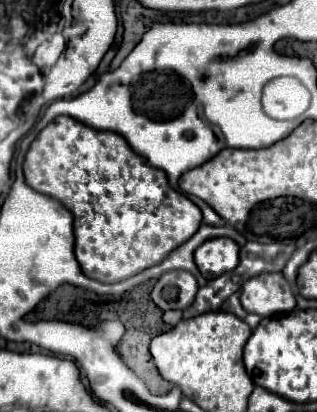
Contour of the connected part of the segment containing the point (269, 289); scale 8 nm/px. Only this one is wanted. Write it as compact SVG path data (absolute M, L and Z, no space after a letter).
M261 273L241 287L241 305L247 313L271 317L295 309L295 293L283 273Z

